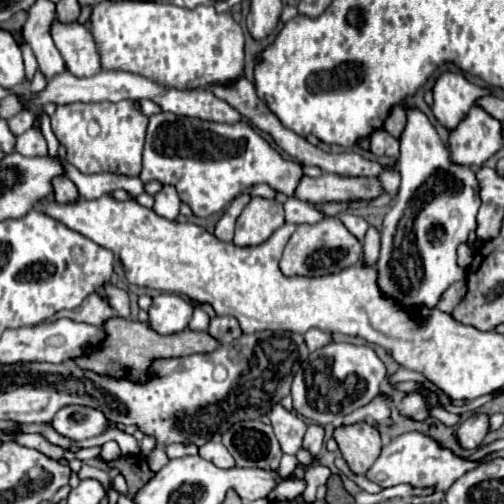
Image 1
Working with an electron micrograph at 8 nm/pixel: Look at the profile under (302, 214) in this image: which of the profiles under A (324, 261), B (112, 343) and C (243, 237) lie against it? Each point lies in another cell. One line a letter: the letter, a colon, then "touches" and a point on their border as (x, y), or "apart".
A: touches (312, 224)
B: apart
C: touches (284, 213)

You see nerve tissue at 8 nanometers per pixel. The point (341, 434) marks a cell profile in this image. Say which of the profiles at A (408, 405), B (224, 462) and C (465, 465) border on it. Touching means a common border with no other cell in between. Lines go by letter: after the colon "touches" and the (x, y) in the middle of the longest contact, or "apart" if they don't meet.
A: apart
B: apart
C: touches (376, 459)

